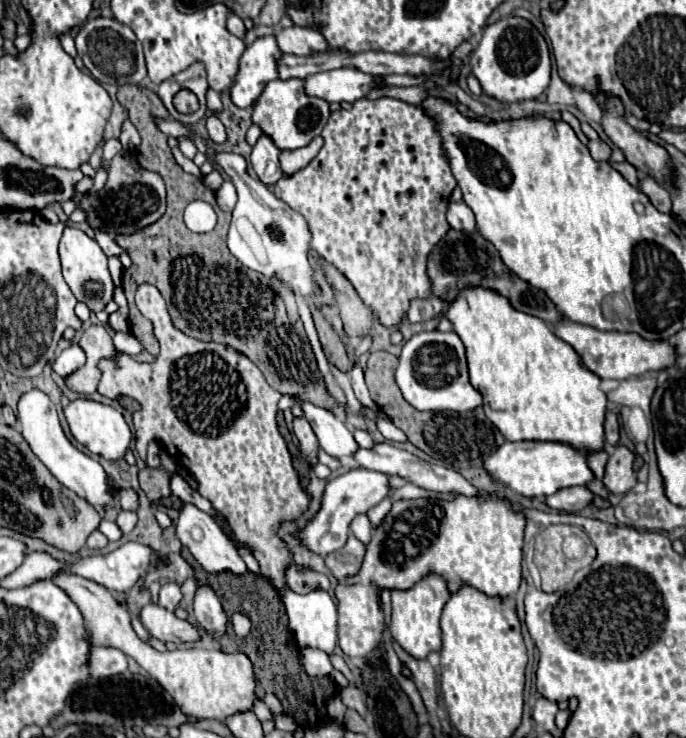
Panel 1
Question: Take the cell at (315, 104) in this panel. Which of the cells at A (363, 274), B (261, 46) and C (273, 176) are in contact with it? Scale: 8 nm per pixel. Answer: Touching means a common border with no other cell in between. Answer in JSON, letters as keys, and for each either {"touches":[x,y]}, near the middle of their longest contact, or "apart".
{"A":{"touches":[325,123]},"B":{"touches":[262,90]},"C":{"touches":[272,142]}}

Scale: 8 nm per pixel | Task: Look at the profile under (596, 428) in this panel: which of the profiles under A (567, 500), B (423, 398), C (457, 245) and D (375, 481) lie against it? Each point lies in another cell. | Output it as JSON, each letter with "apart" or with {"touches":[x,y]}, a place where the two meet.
{"A":"apart","B":{"touches":[467,366]},"C":{"touches":[506,299]},"D":"apart"}

